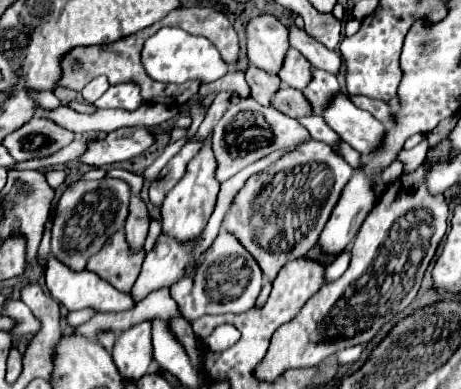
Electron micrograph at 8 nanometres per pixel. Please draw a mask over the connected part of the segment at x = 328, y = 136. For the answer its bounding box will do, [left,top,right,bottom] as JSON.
[299,115,341,147]

